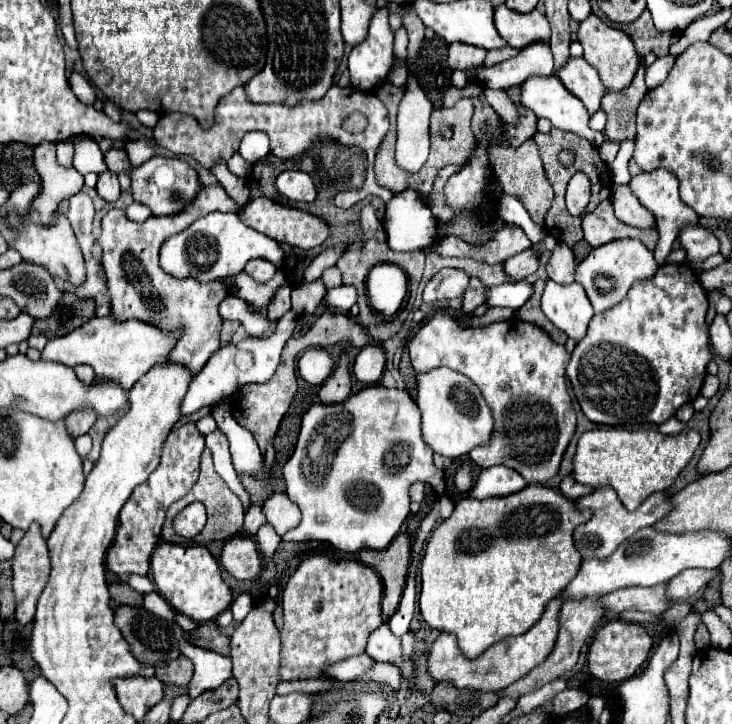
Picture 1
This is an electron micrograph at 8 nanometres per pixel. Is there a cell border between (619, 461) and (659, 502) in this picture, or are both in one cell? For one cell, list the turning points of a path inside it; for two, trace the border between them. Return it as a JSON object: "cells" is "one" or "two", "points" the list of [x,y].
{"cells":"two","points":[[595,488],[611,487],[614,489],[618,499],[620,499],[628,511],[638,509],[650,495],[668,490]]}

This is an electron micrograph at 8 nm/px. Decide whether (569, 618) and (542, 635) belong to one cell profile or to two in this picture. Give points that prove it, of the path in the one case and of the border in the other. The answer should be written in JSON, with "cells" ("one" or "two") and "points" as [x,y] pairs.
{"cells":"two","points":[[500,693],[504,689],[511,687],[518,679],[528,675],[534,667],[543,663],[546,657],[554,650],[559,633],[559,614],[563,600]]}

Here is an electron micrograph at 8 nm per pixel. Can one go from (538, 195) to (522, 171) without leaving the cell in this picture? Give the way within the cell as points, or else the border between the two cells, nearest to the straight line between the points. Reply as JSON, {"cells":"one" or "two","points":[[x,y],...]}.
{"cells":"one","points":[[530,183]]}

